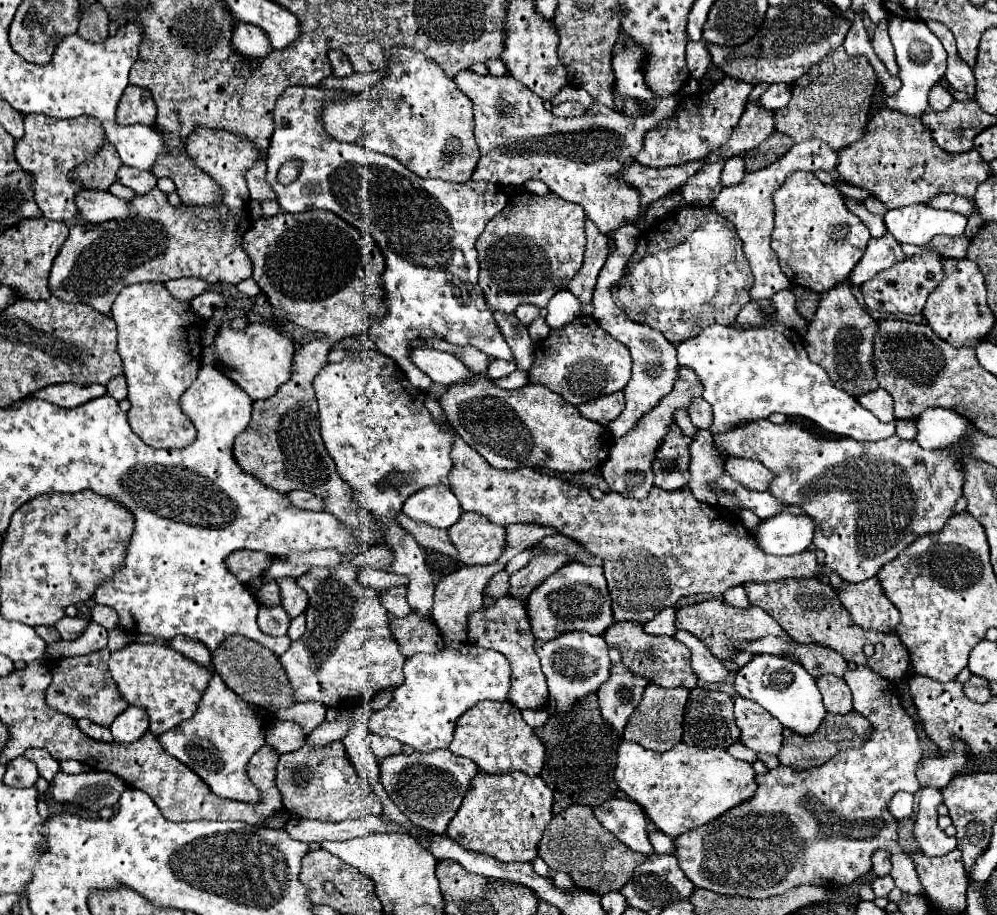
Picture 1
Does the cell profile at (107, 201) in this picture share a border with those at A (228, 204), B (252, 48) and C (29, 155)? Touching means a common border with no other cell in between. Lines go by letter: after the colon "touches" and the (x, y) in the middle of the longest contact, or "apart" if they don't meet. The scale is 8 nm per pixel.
A: touches (114, 219)
B: apart
C: touches (75, 200)

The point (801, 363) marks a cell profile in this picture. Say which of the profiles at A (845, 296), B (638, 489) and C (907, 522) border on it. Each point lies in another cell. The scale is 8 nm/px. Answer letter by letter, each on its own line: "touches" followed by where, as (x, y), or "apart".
A: touches (825, 371)
B: touches (697, 375)
C: touches (867, 441)

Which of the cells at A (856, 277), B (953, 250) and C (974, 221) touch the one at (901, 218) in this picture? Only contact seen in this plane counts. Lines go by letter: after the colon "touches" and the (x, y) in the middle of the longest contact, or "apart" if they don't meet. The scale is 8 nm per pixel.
A: touches (894, 237)
B: touches (944, 234)
C: touches (965, 226)

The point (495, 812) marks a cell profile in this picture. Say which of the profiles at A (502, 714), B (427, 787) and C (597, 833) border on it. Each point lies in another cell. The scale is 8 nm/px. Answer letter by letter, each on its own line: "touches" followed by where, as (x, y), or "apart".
A: touches (509, 772)
B: touches (460, 803)
C: touches (542, 835)

